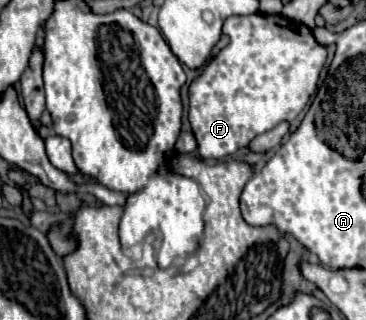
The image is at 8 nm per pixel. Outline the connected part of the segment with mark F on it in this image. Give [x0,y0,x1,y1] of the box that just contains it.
[190,16,326,160]

